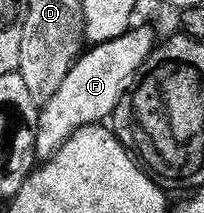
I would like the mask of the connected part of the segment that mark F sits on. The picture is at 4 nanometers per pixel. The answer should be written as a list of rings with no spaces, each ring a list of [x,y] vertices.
[[[134,24],[115,39],[104,40],[83,49],[71,64],[60,88],[56,89],[37,115],[35,155],[42,160],[48,159],[55,150],[61,148],[68,136],[72,136],[74,130],[109,119],[132,84],[140,64],[144,64],[155,45],[153,28]]]

